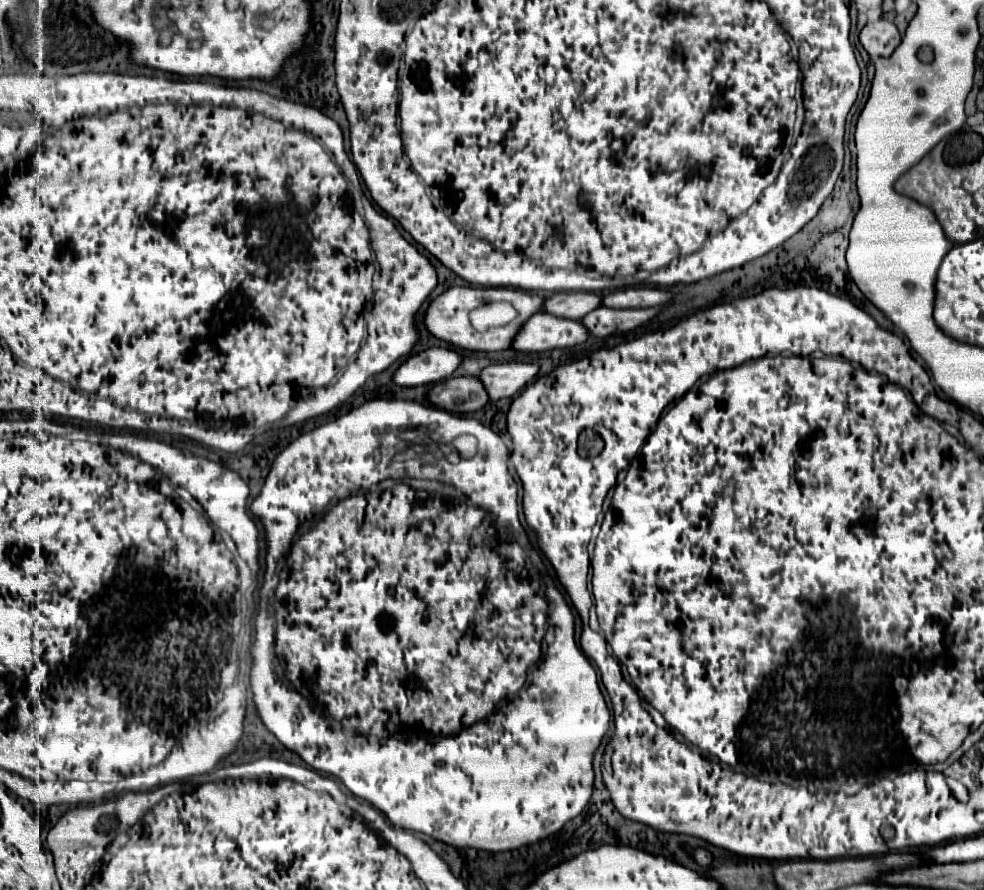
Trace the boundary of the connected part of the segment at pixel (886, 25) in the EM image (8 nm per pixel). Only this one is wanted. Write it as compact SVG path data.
M881 18L879 22L863 26L863 30L859 34L859 42L871 58L875 58L875 56L889 58L893 54L893 50L901 44L901 36L893 22Z

